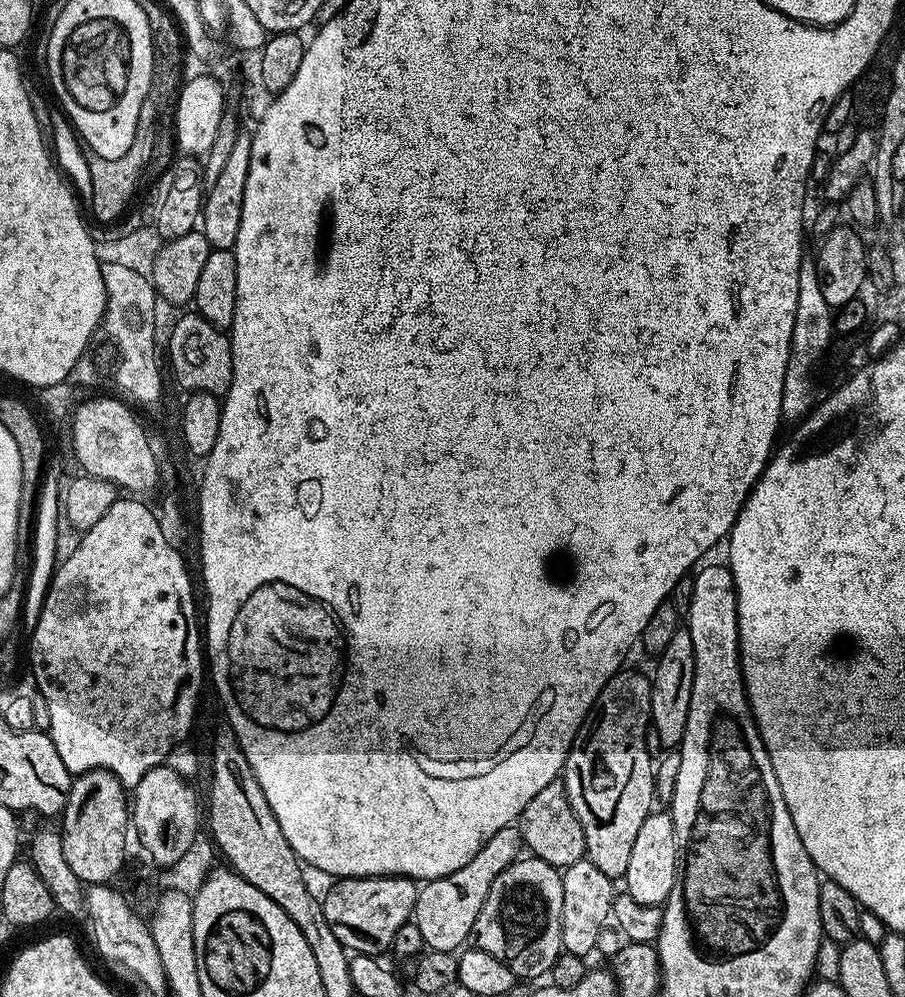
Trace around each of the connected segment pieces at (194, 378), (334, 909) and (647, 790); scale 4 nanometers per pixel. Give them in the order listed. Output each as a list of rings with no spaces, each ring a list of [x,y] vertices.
[[[188,310],[180,315],[166,345],[172,372],[189,393],[205,392],[223,397],[232,381],[232,342],[227,331],[215,328],[206,318]]]
[[[346,876],[335,881],[336,884],[325,896],[322,896],[324,905],[324,917],[334,930],[334,938],[342,942],[349,953],[360,953],[373,957],[379,957],[380,952],[389,951],[394,942],[394,934],[402,930],[402,926],[413,919],[416,911],[417,881],[410,880],[406,876]]]
[[[627,668],[617,672],[599,692],[587,718],[580,724],[560,775],[567,792],[567,800],[581,823],[583,837],[586,838],[585,857],[613,880],[623,879],[630,864],[631,847],[634,846],[639,827],[652,811],[652,802],[655,803],[656,800],[654,758],[647,748],[646,738],[651,712],[651,679]]]

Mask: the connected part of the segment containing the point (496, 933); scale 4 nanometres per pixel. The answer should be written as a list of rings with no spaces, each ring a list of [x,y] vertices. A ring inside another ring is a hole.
[[[518,858],[494,882],[490,882],[490,894],[486,894],[486,902],[482,902],[482,910],[478,910],[478,918],[472,927],[471,943],[481,948],[486,954],[498,958],[498,962],[510,966],[517,976],[532,980],[535,976],[547,977],[551,968],[562,953],[560,940],[560,923],[562,922],[563,878],[554,866],[535,858]]]

